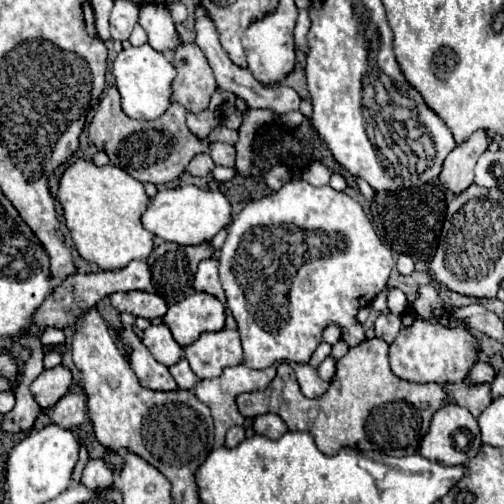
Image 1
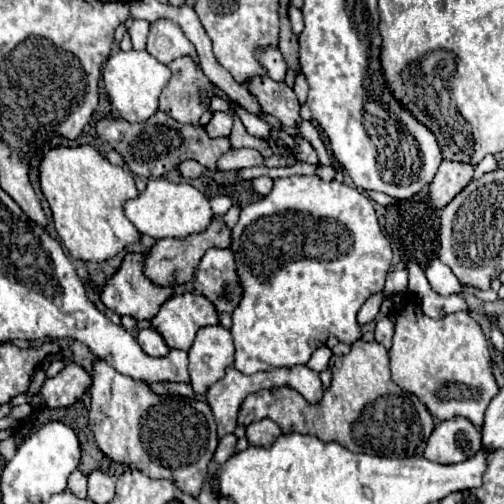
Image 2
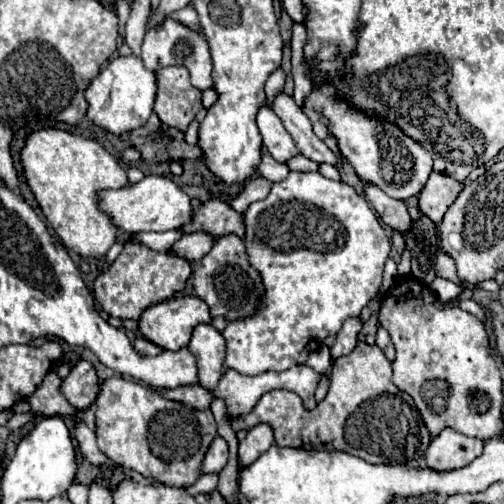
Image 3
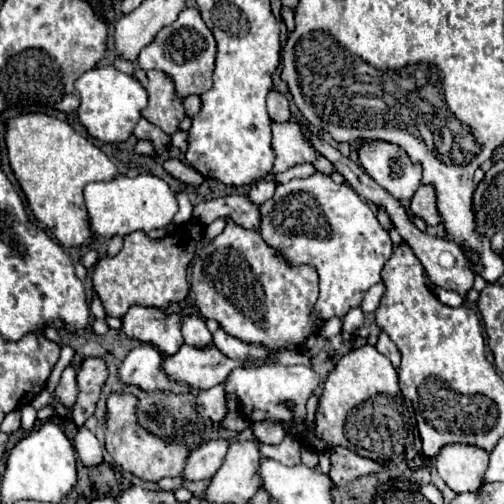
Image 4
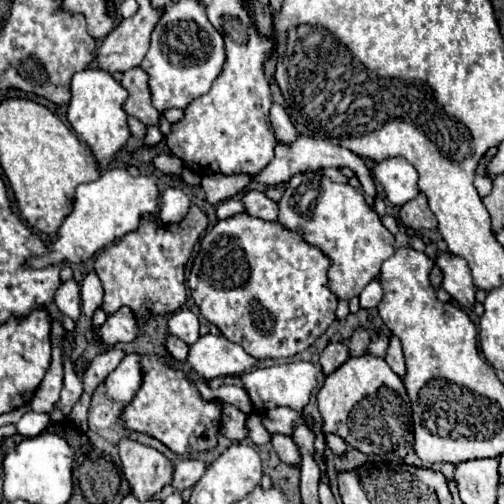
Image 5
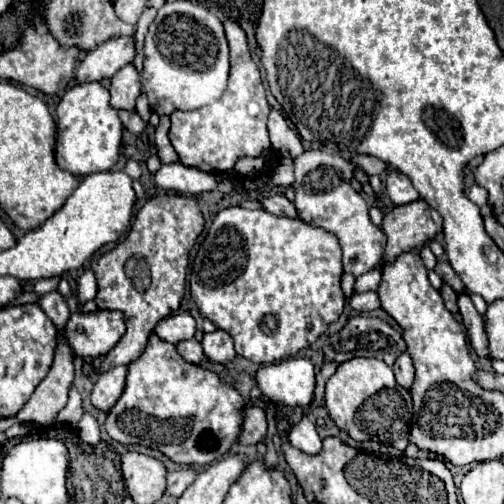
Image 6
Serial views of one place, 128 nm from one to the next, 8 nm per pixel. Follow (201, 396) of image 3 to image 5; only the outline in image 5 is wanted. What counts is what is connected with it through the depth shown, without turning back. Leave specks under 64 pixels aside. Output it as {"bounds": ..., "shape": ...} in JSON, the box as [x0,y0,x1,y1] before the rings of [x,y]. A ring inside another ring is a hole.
{"bounds":[220,402,248,440],"shape":[[[220,402],[222,406],[222,416],[220,416],[220,434],[224,434],[230,440],[244,440],[248,436],[246,430],[246,414],[242,414],[238,408],[234,408],[232,404]]]}

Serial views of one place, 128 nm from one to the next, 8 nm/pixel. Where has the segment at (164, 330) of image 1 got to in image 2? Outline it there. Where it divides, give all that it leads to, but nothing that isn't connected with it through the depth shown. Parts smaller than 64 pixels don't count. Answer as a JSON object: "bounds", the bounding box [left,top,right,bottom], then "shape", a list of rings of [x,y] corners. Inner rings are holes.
{"bounds":[138,328,170,356],"shape":[[[148,328],[148,330],[140,330],[138,332],[138,344],[142,346],[142,350],[148,354],[148,356],[166,356],[170,352],[168,344],[164,342],[164,338],[154,330],[154,328]]]}

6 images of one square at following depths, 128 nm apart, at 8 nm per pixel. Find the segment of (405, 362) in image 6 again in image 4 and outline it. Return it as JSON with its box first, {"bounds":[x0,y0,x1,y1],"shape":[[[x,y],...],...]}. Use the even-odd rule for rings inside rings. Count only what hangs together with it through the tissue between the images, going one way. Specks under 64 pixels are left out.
{"bounds":[376,332,400,368],"shape":[[[380,332],[378,342],[376,342],[376,348],[378,348],[378,352],[382,352],[392,362],[394,368],[400,366],[400,352],[398,352],[396,344],[390,340],[390,336],[386,332]]]}

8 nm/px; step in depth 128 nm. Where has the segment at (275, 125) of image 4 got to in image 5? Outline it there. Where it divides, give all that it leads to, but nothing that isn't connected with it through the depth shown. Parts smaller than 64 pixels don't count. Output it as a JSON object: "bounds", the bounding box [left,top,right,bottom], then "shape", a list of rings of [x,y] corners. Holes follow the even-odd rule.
{"bounds":[256,134,377,198],"shape":[[[298,134],[296,140],[292,144],[278,144],[276,146],[276,156],[274,160],[256,176],[256,180],[264,186],[278,186],[278,184],[284,184],[288,182],[292,176],[296,174],[302,174],[302,172],[308,172],[308,170],[318,170],[318,168],[326,168],[326,166],[334,166],[334,168],[342,168],[342,166],[348,166],[350,170],[354,170],[354,174],[358,176],[358,180],[362,182],[362,188],[364,192],[375,198],[377,194],[376,186],[370,176],[370,168],[364,164],[364,160],[360,156],[356,156],[354,152],[348,152],[346,148],[342,146],[336,146],[336,144],[330,144],[322,138],[316,138],[316,136],[308,136],[308,134]]]}

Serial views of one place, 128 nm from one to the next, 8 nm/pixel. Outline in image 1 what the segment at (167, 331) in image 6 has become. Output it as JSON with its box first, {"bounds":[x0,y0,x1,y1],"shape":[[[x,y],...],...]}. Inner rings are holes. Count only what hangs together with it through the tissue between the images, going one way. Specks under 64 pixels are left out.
{"bounds":[184,328,244,380],"shape":[[[224,328],[220,332],[206,332],[184,350],[192,372],[200,380],[216,378],[222,374],[222,368],[238,366],[244,362],[238,330]]]}

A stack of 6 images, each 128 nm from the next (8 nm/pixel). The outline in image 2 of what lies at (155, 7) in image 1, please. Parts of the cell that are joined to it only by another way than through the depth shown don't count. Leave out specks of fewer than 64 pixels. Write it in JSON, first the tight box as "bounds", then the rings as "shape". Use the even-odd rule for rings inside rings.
{"bounds":[146,20,198,64],"shape":[[[154,20],[150,24],[146,50],[162,64],[170,64],[174,58],[180,58],[180,56],[192,56],[194,60],[198,60],[198,54],[192,42],[172,20]]]}

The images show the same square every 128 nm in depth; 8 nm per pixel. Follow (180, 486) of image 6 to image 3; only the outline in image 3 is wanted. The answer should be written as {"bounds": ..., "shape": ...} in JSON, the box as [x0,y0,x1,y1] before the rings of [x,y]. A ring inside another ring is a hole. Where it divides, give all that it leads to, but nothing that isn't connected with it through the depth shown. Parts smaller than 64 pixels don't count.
{"bounds":[202,436,228,474],"shape":[[[216,436],[212,446],[208,448],[208,454],[204,458],[202,464],[202,472],[210,474],[210,472],[220,472],[228,462],[228,444],[222,436]]]}

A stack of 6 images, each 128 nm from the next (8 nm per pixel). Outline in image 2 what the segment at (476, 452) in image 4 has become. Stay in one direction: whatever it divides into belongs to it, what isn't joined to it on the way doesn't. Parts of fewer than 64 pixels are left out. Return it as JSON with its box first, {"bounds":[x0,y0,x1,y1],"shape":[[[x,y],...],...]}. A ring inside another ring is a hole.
{"bounds":[424,416,482,464],"shape":[[[464,416],[440,422],[428,438],[424,458],[438,464],[456,464],[482,450],[480,430]]]}

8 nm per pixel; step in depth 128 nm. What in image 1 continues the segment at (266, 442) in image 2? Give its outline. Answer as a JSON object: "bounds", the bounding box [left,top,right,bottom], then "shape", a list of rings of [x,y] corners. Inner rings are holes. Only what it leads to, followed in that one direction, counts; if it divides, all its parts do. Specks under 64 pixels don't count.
{"bounds":[254,414,288,438],"shape":[[[262,414],[254,420],[254,430],[256,434],[262,434],[262,436],[268,436],[268,438],[280,438],[284,432],[288,432],[288,426],[284,424],[284,420],[276,414]]]}

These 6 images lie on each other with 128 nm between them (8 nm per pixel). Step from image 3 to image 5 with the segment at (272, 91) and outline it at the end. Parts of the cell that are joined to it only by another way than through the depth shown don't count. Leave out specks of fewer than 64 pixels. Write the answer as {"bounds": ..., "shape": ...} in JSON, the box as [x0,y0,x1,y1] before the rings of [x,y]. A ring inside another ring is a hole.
{"bounds":[270,104,296,142],"shape":[[[272,104],[270,120],[272,120],[272,128],[276,132],[278,142],[292,142],[296,138],[296,128],[282,104]]]}

